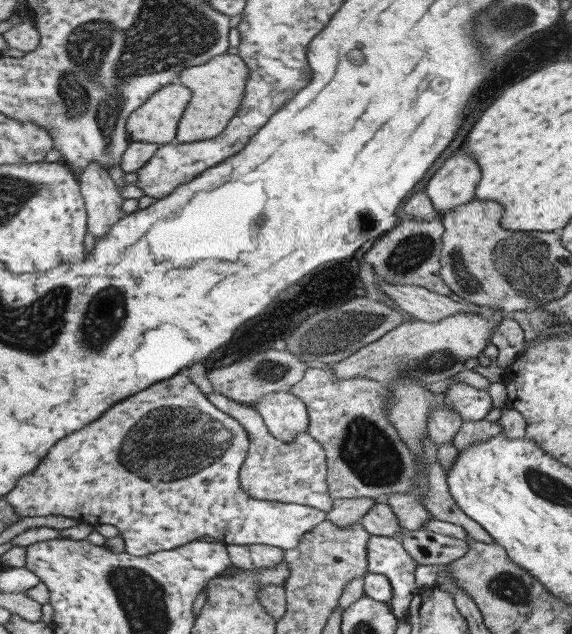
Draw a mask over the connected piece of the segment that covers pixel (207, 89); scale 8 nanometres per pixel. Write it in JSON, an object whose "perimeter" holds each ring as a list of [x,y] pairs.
{"perimeter":[[[224,54],[212,58],[207,64],[182,70],[179,82],[193,91],[192,101],[180,120],[176,142],[190,143],[219,137],[227,121],[237,112],[247,78],[247,67],[238,55]]]}

